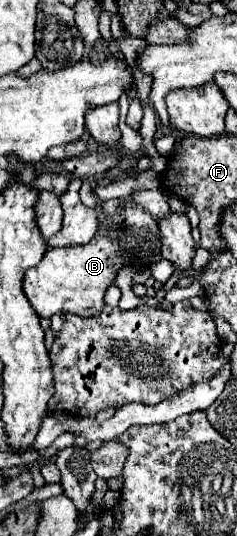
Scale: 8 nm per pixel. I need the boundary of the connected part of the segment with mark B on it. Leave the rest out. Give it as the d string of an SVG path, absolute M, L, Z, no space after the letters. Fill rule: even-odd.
M95 235L91 239L91 243L87 245L77 245L77 247L61 247L61 249L47 249L47 253L43 255L43 259L39 261L39 265L27 269L25 277L23 277L23 293L29 297L29 303L31 307L37 311L39 317L51 317L59 311L69 311L69 313L75 313L79 317L93 317L93 315L99 315L99 311L103 309L103 295L107 291L107 287L115 281L117 277L117 271L125 265L123 259L119 257L121 255L121 249L127 249L127 247L139 247L137 245L139 241L129 237L127 235L127 241L119 243L115 239L109 239L105 235Z

